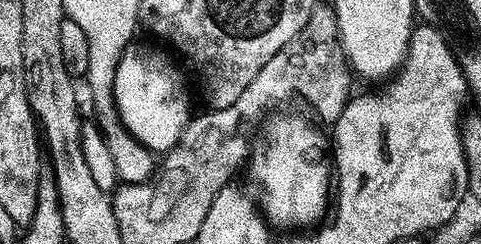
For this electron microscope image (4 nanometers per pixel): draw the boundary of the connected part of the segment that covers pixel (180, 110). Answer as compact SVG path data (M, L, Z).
M139 44L129 46L122 56L116 70L114 101L125 130L157 156L167 154L183 142L194 114L188 107L188 86L184 83L183 72L168 62L162 51Z

